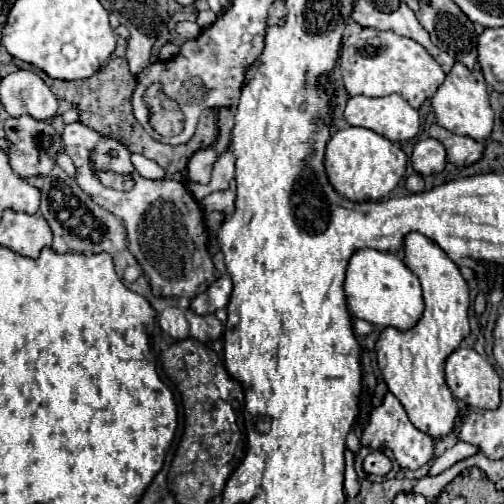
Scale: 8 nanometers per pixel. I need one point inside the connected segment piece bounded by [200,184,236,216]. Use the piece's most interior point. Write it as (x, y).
(223, 201)

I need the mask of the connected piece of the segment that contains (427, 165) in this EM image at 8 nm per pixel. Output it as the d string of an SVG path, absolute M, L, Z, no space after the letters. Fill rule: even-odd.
M424 138L420 140L414 150L412 150L412 168L422 174L422 176L430 176L430 174L438 174L444 170L446 166L446 152L444 146L434 140L434 138Z

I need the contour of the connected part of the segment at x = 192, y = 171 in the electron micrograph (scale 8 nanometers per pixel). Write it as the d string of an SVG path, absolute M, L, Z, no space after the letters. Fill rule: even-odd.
M214 148L198 150L188 162L188 180L198 182L198 184L208 184L210 182L210 170L212 170L212 164L216 162L216 158L218 156L216 156Z

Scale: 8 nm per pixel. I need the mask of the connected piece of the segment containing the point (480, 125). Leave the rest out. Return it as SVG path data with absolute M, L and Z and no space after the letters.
M456 62L452 70L446 74L442 86L438 86L436 94L432 96L432 110L436 114L436 122L454 134L464 134L478 142L484 142L492 132L494 112L488 102L488 86L478 68L470 70L464 64Z

